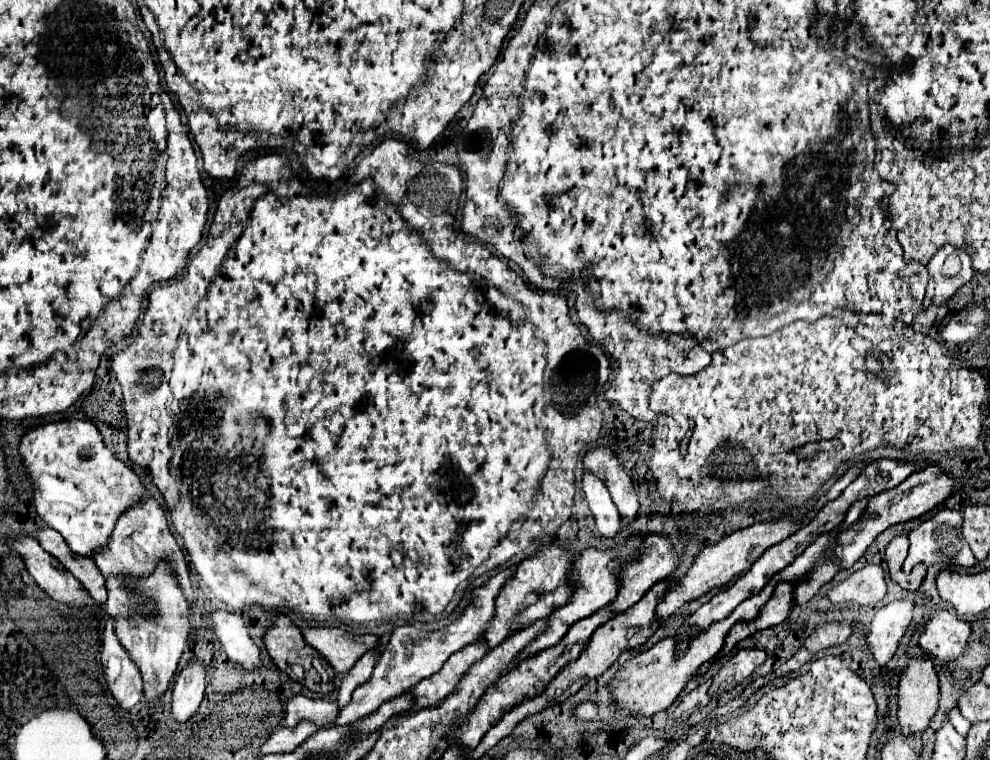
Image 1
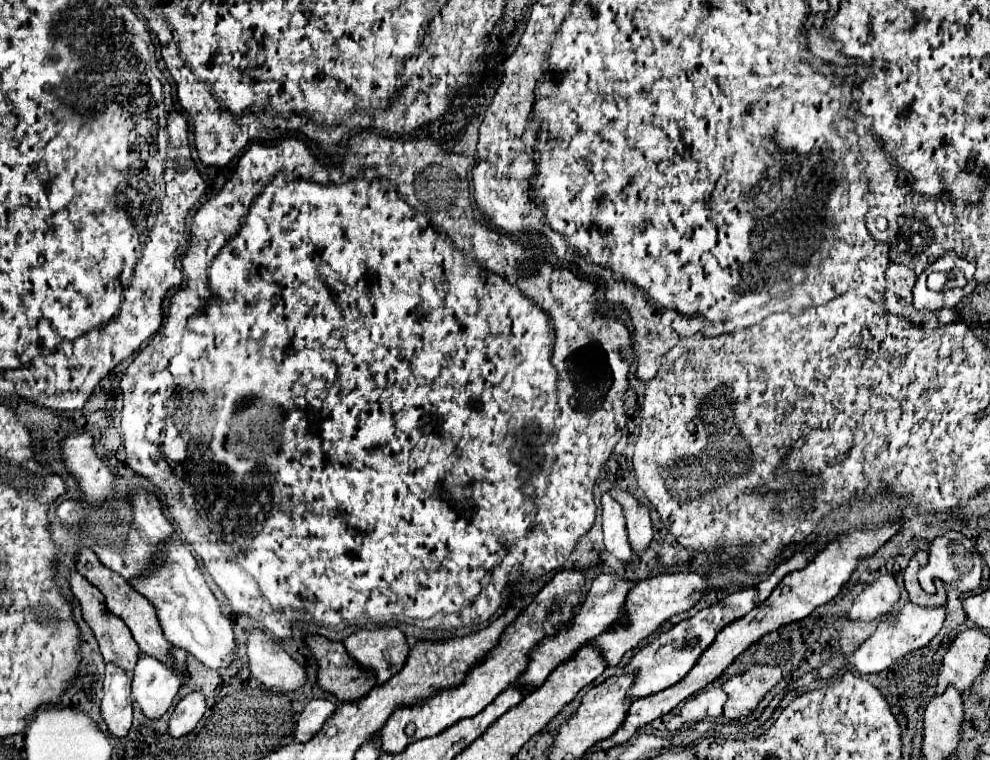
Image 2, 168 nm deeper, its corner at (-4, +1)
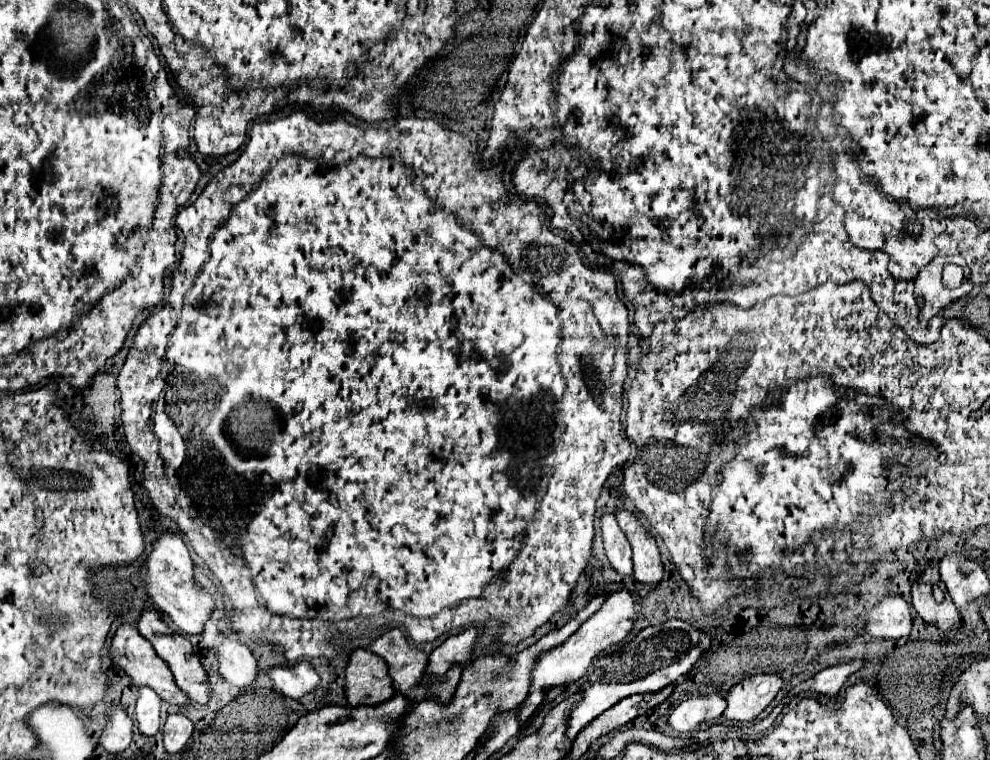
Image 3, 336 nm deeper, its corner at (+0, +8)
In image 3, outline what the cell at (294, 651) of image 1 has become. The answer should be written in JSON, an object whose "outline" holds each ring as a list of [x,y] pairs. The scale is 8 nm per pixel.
{"outline":[[[356,649],[346,667],[346,697],[352,707],[376,707],[392,699],[398,691],[388,675],[388,665],[382,657],[366,649]]]}

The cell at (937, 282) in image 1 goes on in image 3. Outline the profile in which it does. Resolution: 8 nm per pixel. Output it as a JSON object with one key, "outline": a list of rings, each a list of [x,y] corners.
{"outline":[[[936,257],[914,281],[916,295],[922,295],[926,299],[926,305],[922,309],[922,319],[926,321],[932,319],[940,309],[944,309],[952,301],[964,297],[972,289],[972,283],[968,279],[964,279],[964,283],[958,289],[944,287],[942,269],[944,269],[944,257]]]}

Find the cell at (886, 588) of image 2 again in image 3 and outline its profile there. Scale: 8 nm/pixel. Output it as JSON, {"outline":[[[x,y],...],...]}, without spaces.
{"outline":[[[884,597],[880,605],[870,609],[866,631],[878,639],[910,637],[912,615],[902,597]]]}

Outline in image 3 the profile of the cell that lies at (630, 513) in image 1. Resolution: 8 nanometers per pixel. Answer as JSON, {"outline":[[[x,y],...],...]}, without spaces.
{"outline":[[[616,511],[616,519],[634,551],[634,579],[652,589],[658,587],[664,577],[664,563],[654,537],[630,511]]]}

